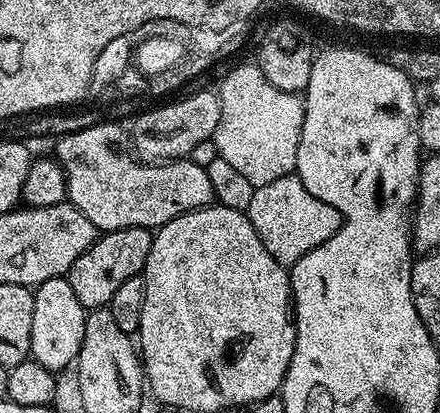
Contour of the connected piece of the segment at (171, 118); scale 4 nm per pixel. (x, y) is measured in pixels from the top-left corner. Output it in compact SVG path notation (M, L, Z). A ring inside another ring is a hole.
M205 89L202 93L189 93L178 101L169 101L158 109L149 109L133 121L131 145L136 156L146 163L164 163L188 158L191 147L210 140L219 123L221 98Z

